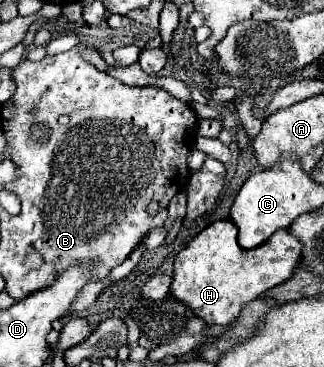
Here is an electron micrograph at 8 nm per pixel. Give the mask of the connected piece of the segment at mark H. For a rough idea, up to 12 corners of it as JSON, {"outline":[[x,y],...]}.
{"outline":[[216,220],[174,260],[170,294],[212,324],[294,276],[282,228],[244,250]]}

